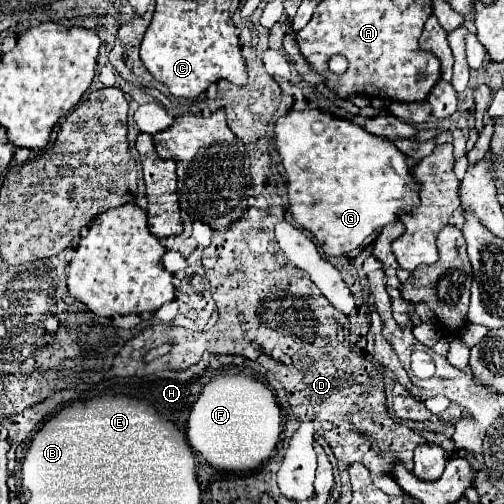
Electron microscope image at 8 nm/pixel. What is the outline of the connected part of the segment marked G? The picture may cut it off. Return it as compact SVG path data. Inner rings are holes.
M317 109L289 111L275 125L275 147L287 171L289 209L293 219L313 233L325 255L347 255L371 233L397 223L401 215L419 207L419 183L411 173L407 155L403 155L389 139L365 131L355 121L331 117Z

